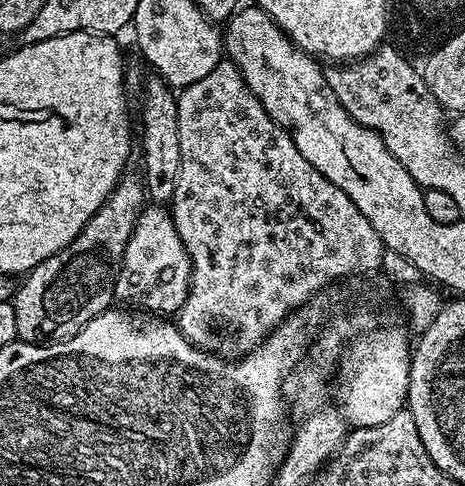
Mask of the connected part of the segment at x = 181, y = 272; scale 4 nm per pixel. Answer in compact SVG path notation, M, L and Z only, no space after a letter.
M157 204L146 205L123 252L123 264L113 289L116 301L157 316L176 315L187 300L192 275L191 260L183 240L179 240L172 213Z

